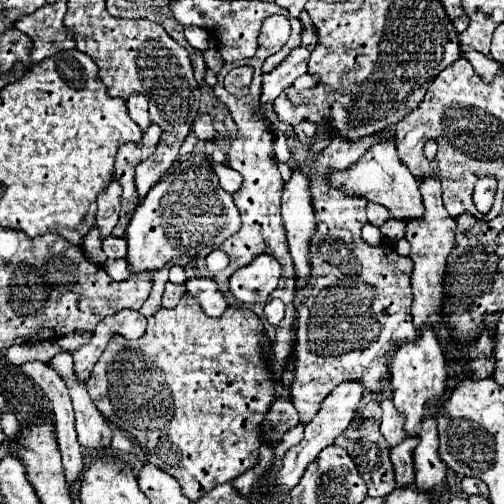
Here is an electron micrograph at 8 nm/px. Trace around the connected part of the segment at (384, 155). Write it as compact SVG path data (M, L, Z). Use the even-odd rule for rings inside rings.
M387 130L381 132L381 138L361 156L361 160L353 164L353 168L347 168L343 172L333 172L329 176L329 182L333 186L341 184L343 192L349 196L365 196L369 202L387 206L393 218L409 220L409 218L423 216L423 202L421 202L417 178L409 172L409 168L405 168L405 164L401 164L397 156L395 136L391 136Z

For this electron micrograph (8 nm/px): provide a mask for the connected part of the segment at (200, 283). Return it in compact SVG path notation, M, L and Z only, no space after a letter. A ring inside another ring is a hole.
M189 278L185 282L185 288L187 288L187 294L197 298L197 302L201 304L203 312L207 316L221 316L227 308L227 302L223 298L223 294L217 290L217 284L211 280L211 278Z

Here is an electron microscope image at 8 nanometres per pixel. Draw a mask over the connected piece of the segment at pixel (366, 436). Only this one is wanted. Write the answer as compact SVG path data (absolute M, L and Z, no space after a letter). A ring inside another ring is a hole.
M355 416L351 420L349 428L335 440L335 444L343 446L349 452L349 456L353 458L353 462L359 470L359 476L365 480L365 484L369 488L369 496L387 496L389 492L393 492L393 488L397 488L395 472L393 472L393 466L391 466L391 460L389 460L391 448L389 448L389 444L385 444L379 426L381 426L381 422L375 420L375 418Z

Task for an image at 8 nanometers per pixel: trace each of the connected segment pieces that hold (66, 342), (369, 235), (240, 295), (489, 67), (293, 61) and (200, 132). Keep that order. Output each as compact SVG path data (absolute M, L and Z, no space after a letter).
M73 332L73 334L67 334L67 336L59 338L57 344L61 348L67 348L67 350L77 350L77 348L85 346L91 340L91 336L93 336L91 332Z
M369 222L363 226L363 238L369 244L381 244L381 232L379 232L379 228L369 224Z
M259 254L251 264L239 268L231 278L231 294L243 304L265 302L269 294L277 288L281 266L273 256Z
M463 46L463 52L465 52L465 58L473 64L475 72L477 72L485 82L491 82L491 80L493 80L493 76L497 74L497 70L499 70L499 68L503 68L503 66L501 66L501 64L497 64L495 60L487 58L487 56L485 56L485 54L481 54L481 52L471 50L469 46Z
M303 46L293 48L289 56L273 68L273 72L263 74L263 92L261 92L261 104L273 102L285 88L293 84L293 80L301 74L307 72L307 62L309 62L309 50Z
M199 114L193 120L193 132L201 140L215 140L217 138L217 132L213 128L213 120L211 120L209 114Z

